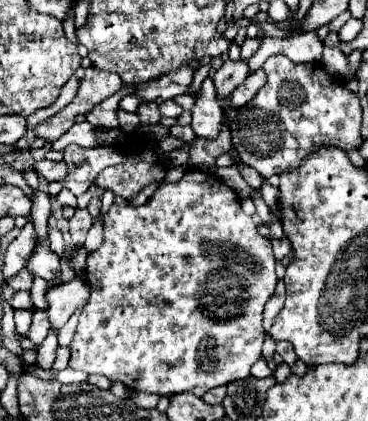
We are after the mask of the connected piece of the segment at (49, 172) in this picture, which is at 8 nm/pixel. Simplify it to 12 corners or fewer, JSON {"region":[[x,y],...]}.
{"region":[[54,161],[34,163],[38,175],[46,181],[66,177],[66,163]]}

